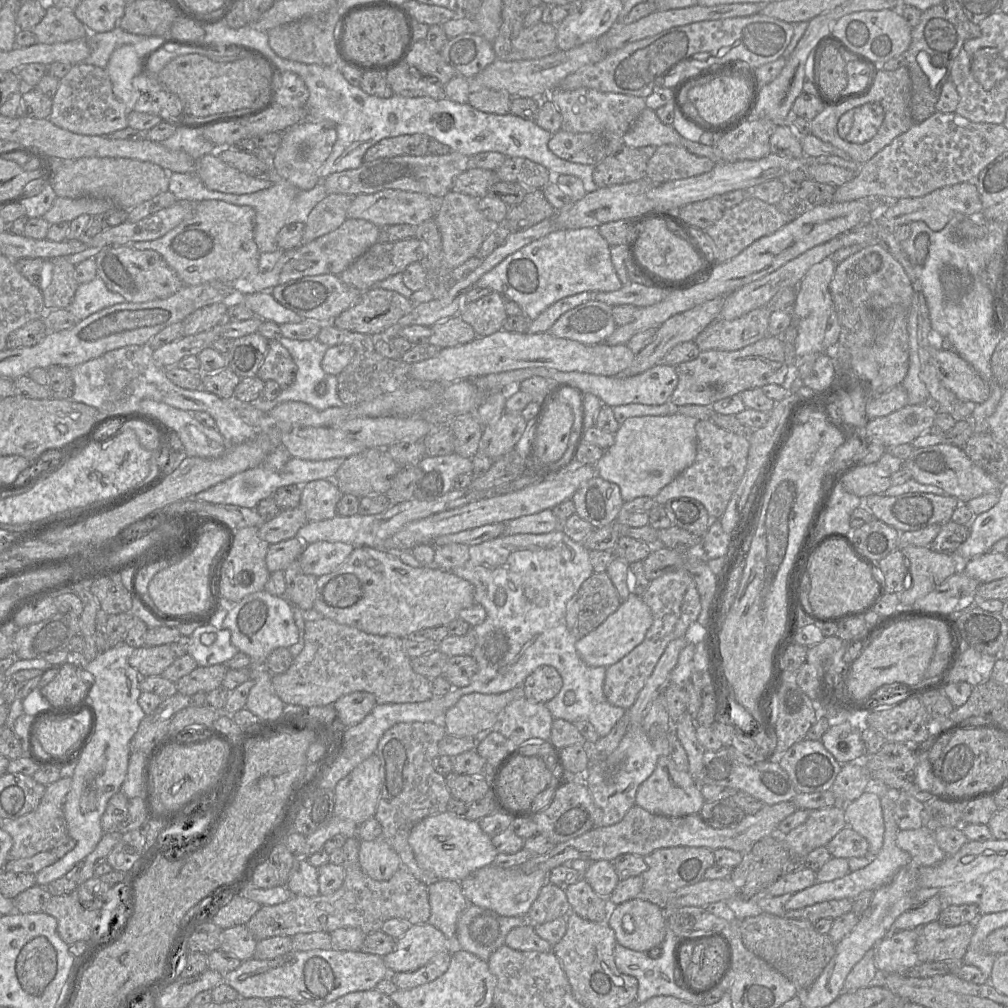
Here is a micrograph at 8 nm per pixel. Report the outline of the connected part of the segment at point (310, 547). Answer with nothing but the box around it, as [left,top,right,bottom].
[299,541,354,577]

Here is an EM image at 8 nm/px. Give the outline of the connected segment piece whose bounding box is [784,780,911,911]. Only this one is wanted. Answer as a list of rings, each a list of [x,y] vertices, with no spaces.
[[[871,780],[871,785],[866,787],[865,791],[874,792],[880,797],[885,829],[883,845],[880,852],[876,856],[871,857],[871,862],[861,869],[849,872],[845,876],[832,881],[816,882],[812,886],[794,893],[784,905],[786,911],[805,908],[807,906],[812,906],[816,903],[829,900],[845,898],[853,900],[864,890],[875,891],[883,885],[889,883],[895,874],[910,862],[911,856],[909,853],[900,849],[896,844],[896,835],[899,831],[899,828],[895,820],[895,792],[899,791],[892,791],[884,784],[876,783],[873,780]]]

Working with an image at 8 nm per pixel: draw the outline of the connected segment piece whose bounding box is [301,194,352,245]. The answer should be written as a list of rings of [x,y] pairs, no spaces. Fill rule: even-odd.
[[[327,194],[309,213],[301,245],[339,228],[347,219],[351,198],[345,194]]]

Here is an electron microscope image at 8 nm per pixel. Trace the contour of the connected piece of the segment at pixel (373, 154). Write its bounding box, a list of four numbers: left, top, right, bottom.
[363,134,430,161]

